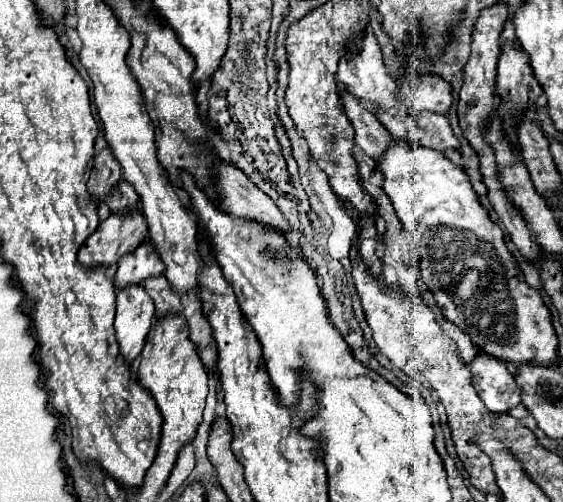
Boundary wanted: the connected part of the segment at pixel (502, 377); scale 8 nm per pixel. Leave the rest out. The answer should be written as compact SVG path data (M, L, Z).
M479 355L467 367L473 373L473 385L481 401L491 413L509 413L509 409L521 405L521 389L515 383L513 369L505 361Z

